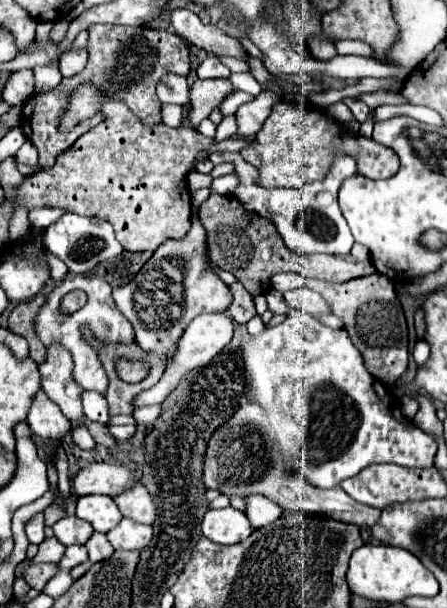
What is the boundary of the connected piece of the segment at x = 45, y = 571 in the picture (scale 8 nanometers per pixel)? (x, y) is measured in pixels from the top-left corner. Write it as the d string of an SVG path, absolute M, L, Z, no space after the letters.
M30 564L24 568L22 576L30 588L44 590L46 582L54 576L54 572L56 572L56 564Z

